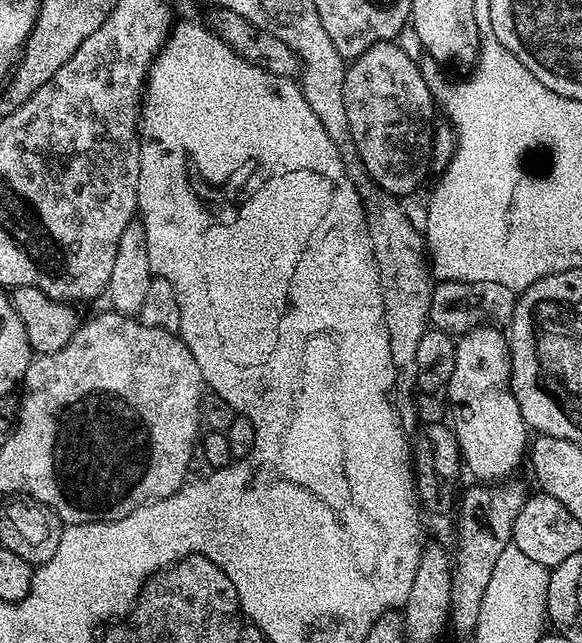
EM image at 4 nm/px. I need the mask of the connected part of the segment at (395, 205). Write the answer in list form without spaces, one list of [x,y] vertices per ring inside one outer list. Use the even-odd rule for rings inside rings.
[[[357,179],[356,189],[364,207],[368,233],[374,246],[374,258],[380,271],[380,284],[384,287],[384,321],[390,334],[390,354],[396,367],[394,407],[400,427],[405,433],[412,434],[418,428],[414,399],[418,370],[415,354],[430,324],[428,319],[432,297],[430,285],[434,280],[430,271],[430,257],[426,251],[426,236],[421,229],[410,226],[410,220],[406,218],[400,200],[379,188],[373,180]]]

